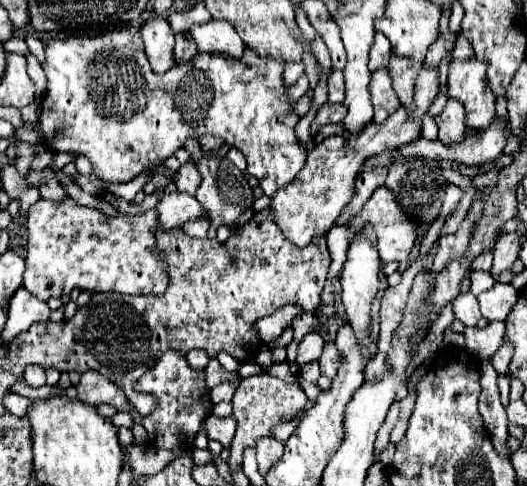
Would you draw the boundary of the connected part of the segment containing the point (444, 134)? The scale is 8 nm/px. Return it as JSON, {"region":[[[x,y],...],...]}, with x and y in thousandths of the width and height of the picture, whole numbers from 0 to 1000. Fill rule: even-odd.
{"region":[[[854,202],[843,218],[843,226],[827,239],[827,255],[835,263],[835,276],[831,284],[846,296],[858,296],[858,292],[873,292],[880,284],[880,272],[884,272],[884,259],[880,259],[880,218]]]}

